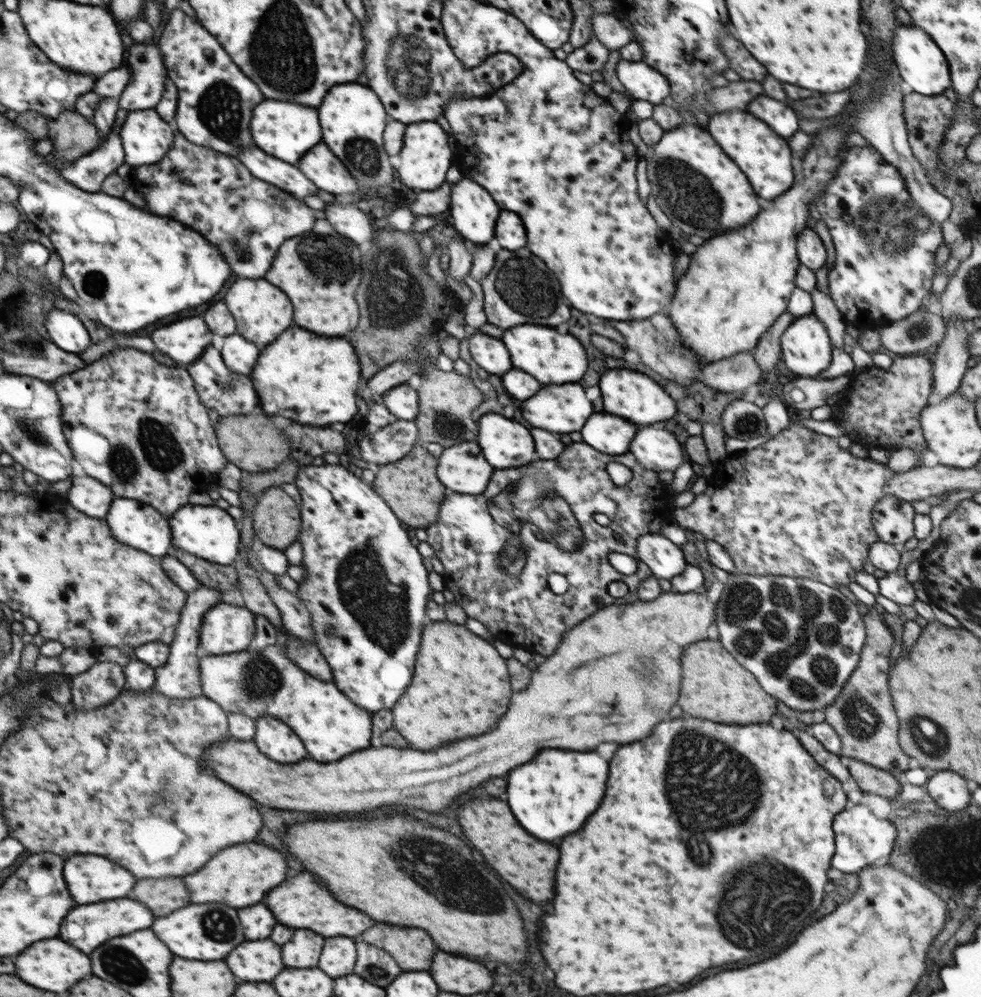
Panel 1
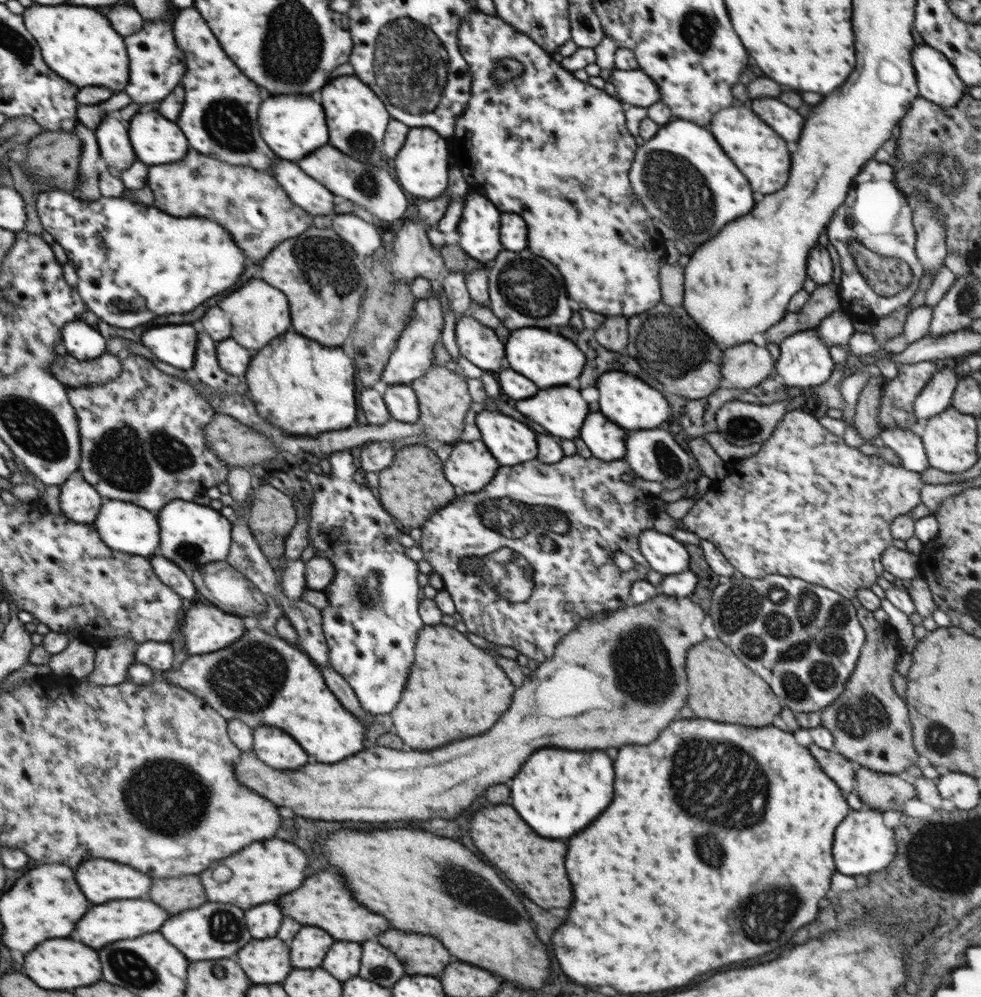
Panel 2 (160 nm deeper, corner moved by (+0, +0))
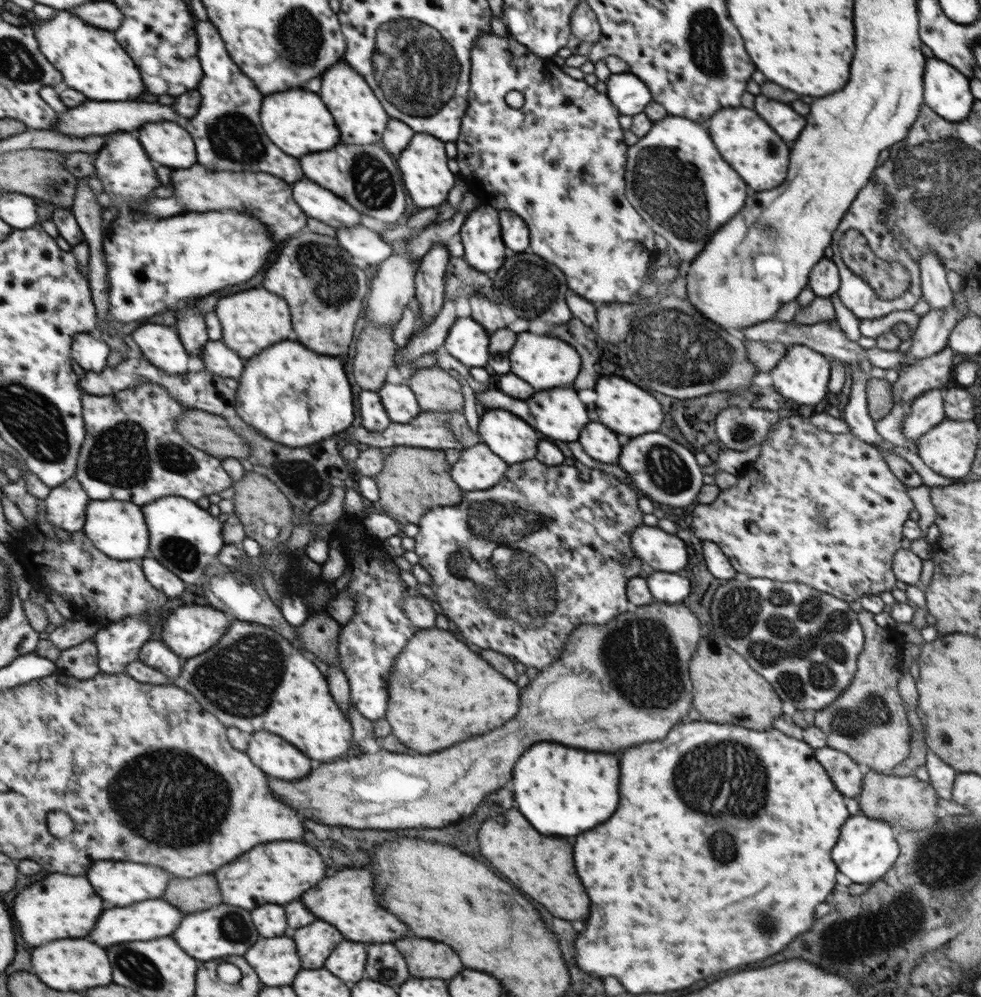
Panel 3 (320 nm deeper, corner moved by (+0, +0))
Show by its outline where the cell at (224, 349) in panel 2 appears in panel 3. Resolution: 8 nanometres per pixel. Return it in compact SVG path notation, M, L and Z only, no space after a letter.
M209 341L202 348L202 361L203 370L213 372L216 376L238 380L244 370L246 360L240 359L221 341Z

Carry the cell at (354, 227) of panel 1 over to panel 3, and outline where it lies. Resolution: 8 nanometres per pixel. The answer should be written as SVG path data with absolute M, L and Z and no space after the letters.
M357 224L352 228L338 228L338 242L346 248L354 258L364 260L373 268L393 255L393 248L386 243L378 233Z

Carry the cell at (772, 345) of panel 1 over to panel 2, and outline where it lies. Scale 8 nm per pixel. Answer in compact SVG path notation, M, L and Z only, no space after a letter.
M830 281L826 285L818 285L810 294L810 299L798 313L787 313L780 323L768 329L763 336L766 342L780 345L782 339L806 329L816 329L824 318L841 309L839 289Z

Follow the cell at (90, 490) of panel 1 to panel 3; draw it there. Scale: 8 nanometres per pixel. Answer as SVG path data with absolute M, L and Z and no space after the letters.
M69 480L51 489L44 499L46 518L52 526L62 528L66 532L82 531L91 500L79 480Z

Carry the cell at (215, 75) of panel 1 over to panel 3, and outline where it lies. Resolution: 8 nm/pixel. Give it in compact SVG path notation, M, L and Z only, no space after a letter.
M210 20L197 22L197 35L204 69L204 79L196 88L201 94L201 103L194 118L190 118L184 126L196 142L197 162L208 165L210 169L264 172L291 185L298 182L302 178L300 162L274 146L260 126L262 94L258 92L257 85L232 60L225 42Z

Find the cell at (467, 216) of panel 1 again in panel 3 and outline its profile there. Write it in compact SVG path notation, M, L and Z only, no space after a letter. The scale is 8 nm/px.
M486 204L471 211L458 238L463 244L466 262L480 272L496 272L509 254L502 240L498 209Z

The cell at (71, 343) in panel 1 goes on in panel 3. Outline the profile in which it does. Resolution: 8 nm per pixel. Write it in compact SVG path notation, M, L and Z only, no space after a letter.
M79 332L73 340L73 358L76 364L79 364L84 370L92 372L102 372L106 368L106 358L110 354L110 348L88 336Z

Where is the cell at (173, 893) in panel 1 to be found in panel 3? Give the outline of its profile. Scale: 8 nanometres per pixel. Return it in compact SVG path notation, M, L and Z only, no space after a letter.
M214 874L196 876L196 878L172 878L169 884L170 892L166 892L164 900L170 904L178 904L184 912L198 912L208 910L212 906L222 904L220 886Z

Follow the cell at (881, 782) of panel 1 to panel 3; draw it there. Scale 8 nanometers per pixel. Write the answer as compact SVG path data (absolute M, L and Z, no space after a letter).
M871 770L863 776L862 790L856 799L864 815L884 821L897 831L899 829L922 830L938 824L939 818L936 815L938 797L936 796L937 792L931 783L924 782L916 776L897 777Z

